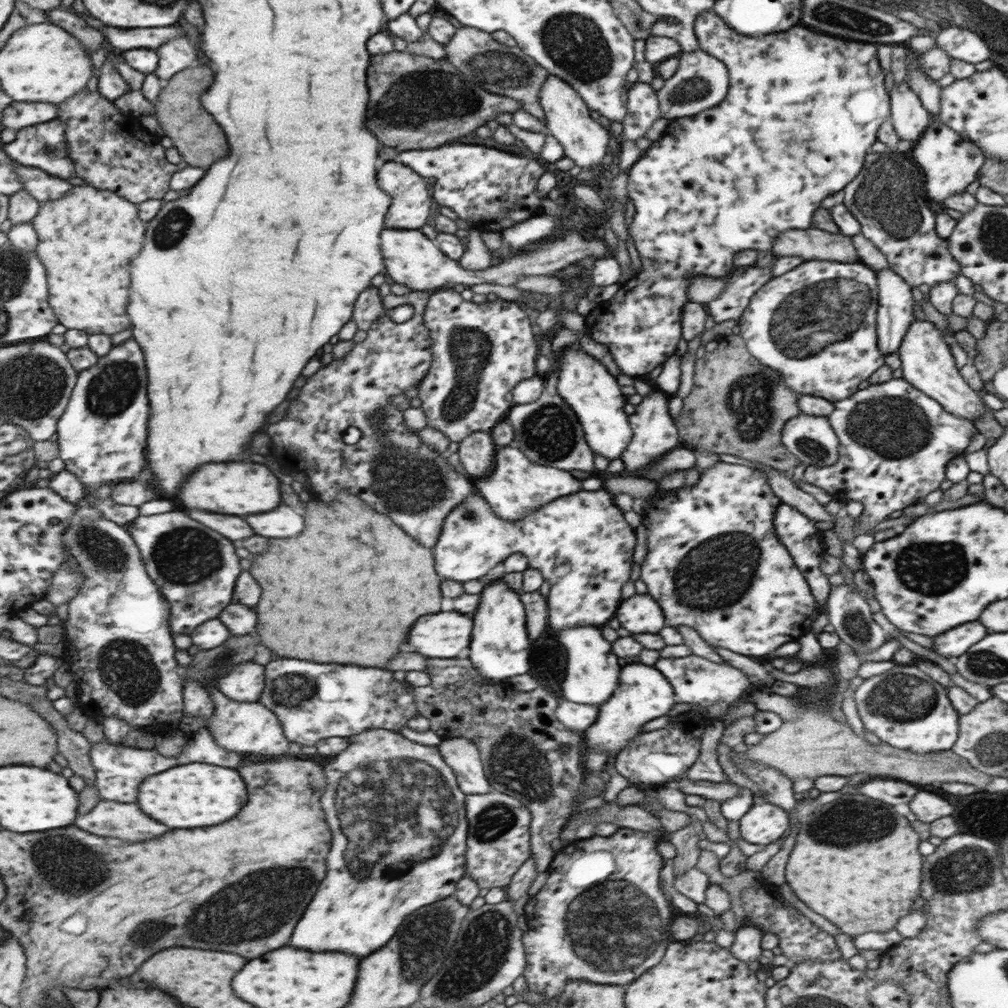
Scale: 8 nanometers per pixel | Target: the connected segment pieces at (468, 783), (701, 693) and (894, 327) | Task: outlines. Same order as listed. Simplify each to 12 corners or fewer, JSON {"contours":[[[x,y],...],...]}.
{"contours":[[[441,739],[437,750],[466,795],[493,791],[478,748]],[[659,658],[675,698],[728,705],[749,686],[705,658]],[[878,272],[877,348],[891,354],[913,318],[909,285]]]}

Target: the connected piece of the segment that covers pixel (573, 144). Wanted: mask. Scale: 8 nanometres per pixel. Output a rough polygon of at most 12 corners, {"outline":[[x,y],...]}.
{"outline":[[555,75],[539,88],[547,134],[581,168],[601,167],[609,132]]}

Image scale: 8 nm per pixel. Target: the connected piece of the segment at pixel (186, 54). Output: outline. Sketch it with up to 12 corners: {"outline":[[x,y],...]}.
{"outline":[[187,38],[159,48],[159,70],[162,84],[191,68],[199,58]]}

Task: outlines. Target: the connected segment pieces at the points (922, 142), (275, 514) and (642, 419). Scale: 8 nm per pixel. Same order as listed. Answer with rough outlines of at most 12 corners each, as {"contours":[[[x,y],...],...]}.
{"contours":[[[940,121],[915,140],[927,196],[963,193],[983,162],[973,142]],[[291,506],[247,516],[267,538],[295,538],[305,518]],[[652,389],[631,414],[624,473],[637,474],[677,447],[663,394]]]}

